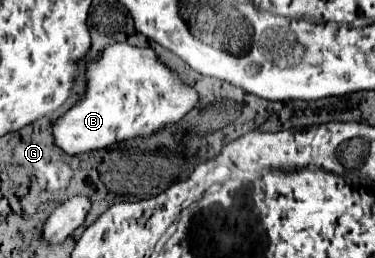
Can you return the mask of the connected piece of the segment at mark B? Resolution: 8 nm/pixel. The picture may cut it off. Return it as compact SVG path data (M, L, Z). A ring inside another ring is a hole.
M113 43L105 47L97 59L87 61L85 79L87 79L87 87L83 97L51 125L55 145L61 147L71 157L79 153L95 151L95 149L105 149L119 141L127 141L135 137L151 137L163 127L179 127L181 119L199 103L199 93L187 83L183 83L173 69L161 63L151 47L133 47L127 43Z

